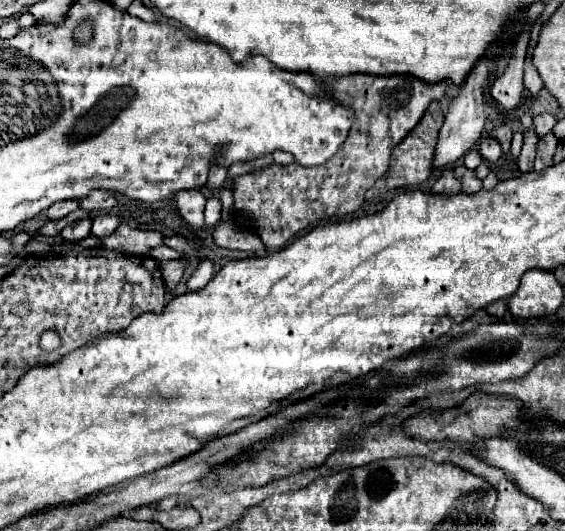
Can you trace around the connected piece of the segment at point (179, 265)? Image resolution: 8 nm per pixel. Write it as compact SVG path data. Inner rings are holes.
M172 259L172 261L162 261L160 263L160 271L162 271L164 283L166 283L166 287L170 291L180 283L186 267L188 267L188 261L186 259Z

